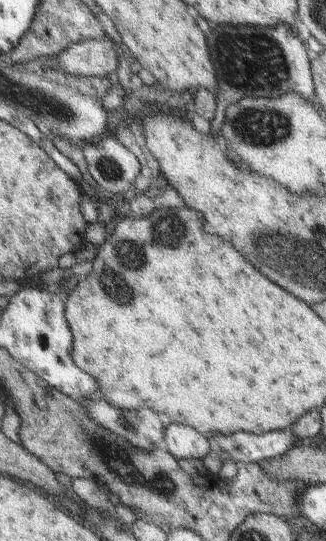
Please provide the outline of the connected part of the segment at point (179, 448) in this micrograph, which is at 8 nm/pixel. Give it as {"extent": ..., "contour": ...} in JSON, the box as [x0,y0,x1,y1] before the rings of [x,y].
{"extent":[163,423,211,460],"contour":[[[167,423],[163,445],[176,459],[201,460],[211,455],[208,437],[185,424]]]}

